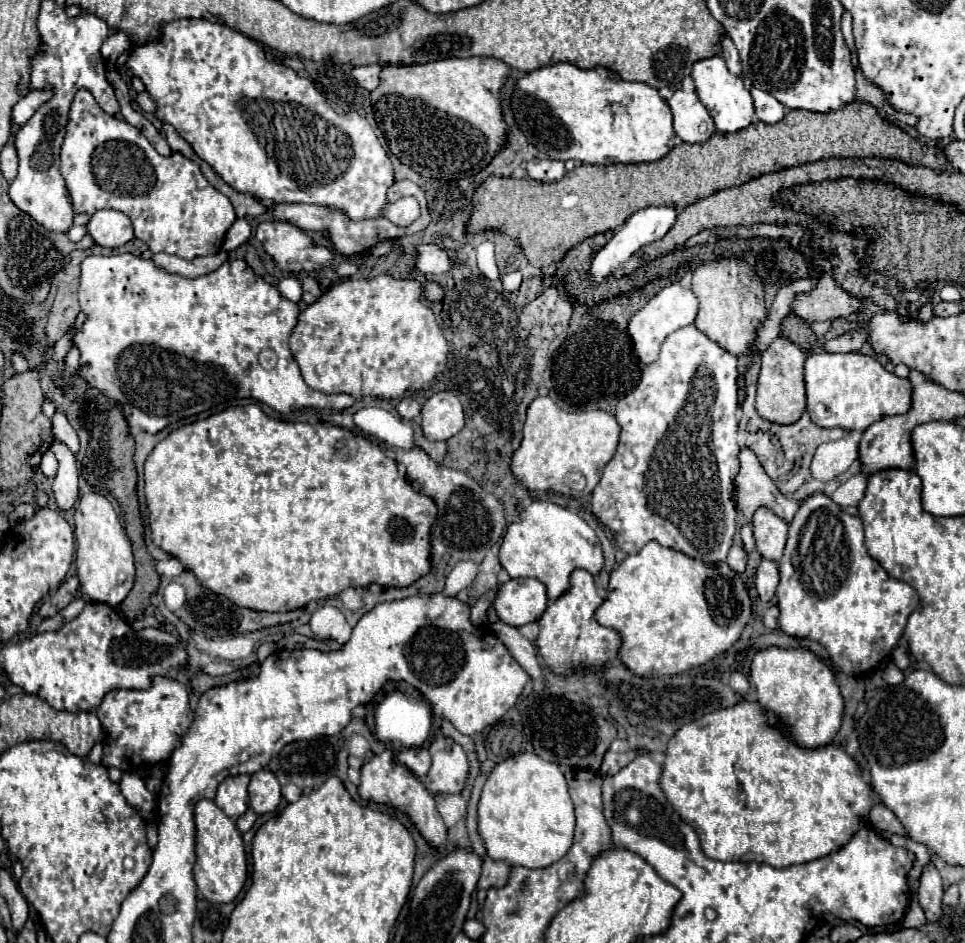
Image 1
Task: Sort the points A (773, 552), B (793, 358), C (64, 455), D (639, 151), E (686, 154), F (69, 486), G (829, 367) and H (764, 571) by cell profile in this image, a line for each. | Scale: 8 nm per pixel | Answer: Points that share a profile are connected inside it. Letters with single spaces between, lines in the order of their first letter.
A
B
C F
D
E
G
H

